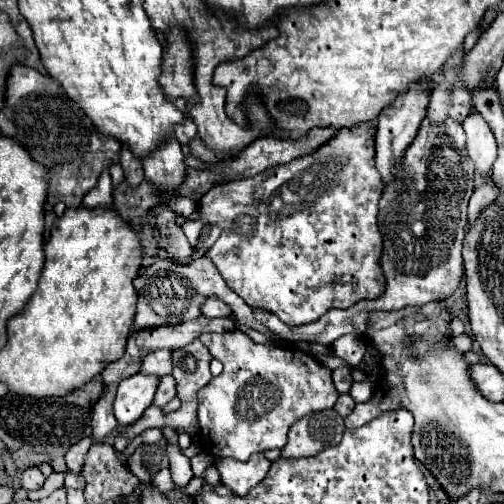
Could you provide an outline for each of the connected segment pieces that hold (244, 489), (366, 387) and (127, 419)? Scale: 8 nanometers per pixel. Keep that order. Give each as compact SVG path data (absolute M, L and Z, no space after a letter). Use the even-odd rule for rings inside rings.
M253 454L247 462L235 458L223 458L217 462L221 482L235 494L245 496L253 486L257 486L269 472L271 462L263 454Z
M365 378L363 382L353 382L349 394L353 396L355 402L367 402L367 400L371 398L371 394L373 394L373 384L371 384L371 380Z
M137 372L121 380L115 396L115 406L113 406L115 418L121 426L127 426L139 420L141 414L151 406L159 380L161 378L153 374L143 374L143 372Z

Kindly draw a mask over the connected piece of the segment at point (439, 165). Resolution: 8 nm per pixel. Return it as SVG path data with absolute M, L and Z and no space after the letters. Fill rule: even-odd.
M425 118L415 140L405 150L401 164L393 168L393 180L385 184L379 198L377 220L379 230L383 232L381 268L385 276L389 276L385 300L381 296L377 300L363 300L349 310L331 310L317 322L297 328L283 324L277 316L265 310L255 310L255 318L287 342L307 340L331 346L343 334L361 336L367 328L367 316L373 310L401 310L403 306L423 306L427 302L447 300L459 288L463 278L461 246L473 178L475 170L465 150L463 126L451 118L441 124L429 124Z

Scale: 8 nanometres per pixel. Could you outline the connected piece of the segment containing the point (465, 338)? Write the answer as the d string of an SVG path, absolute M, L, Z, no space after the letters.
M459 334L459 336L455 336L451 342L449 342L453 348L457 348L459 352L469 352L471 348L473 348L473 340L469 338L469 334Z

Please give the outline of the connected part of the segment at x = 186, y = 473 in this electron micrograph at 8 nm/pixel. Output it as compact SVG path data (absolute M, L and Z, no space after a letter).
M167 440L167 446L165 446L165 454L167 454L167 458L169 458L169 470L171 470L173 482L175 482L179 488L185 486L185 484L193 478L189 458L181 452L179 444L173 444L173 442L169 442L169 440Z

